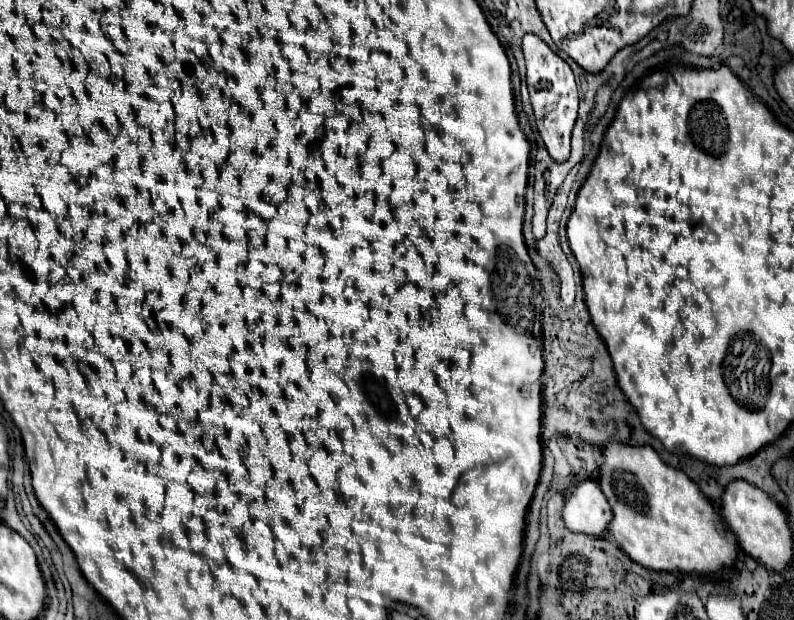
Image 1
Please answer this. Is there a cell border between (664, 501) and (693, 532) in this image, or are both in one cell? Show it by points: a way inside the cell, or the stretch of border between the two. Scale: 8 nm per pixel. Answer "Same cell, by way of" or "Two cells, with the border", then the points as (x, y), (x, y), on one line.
Same cell, by way of (677, 521)

